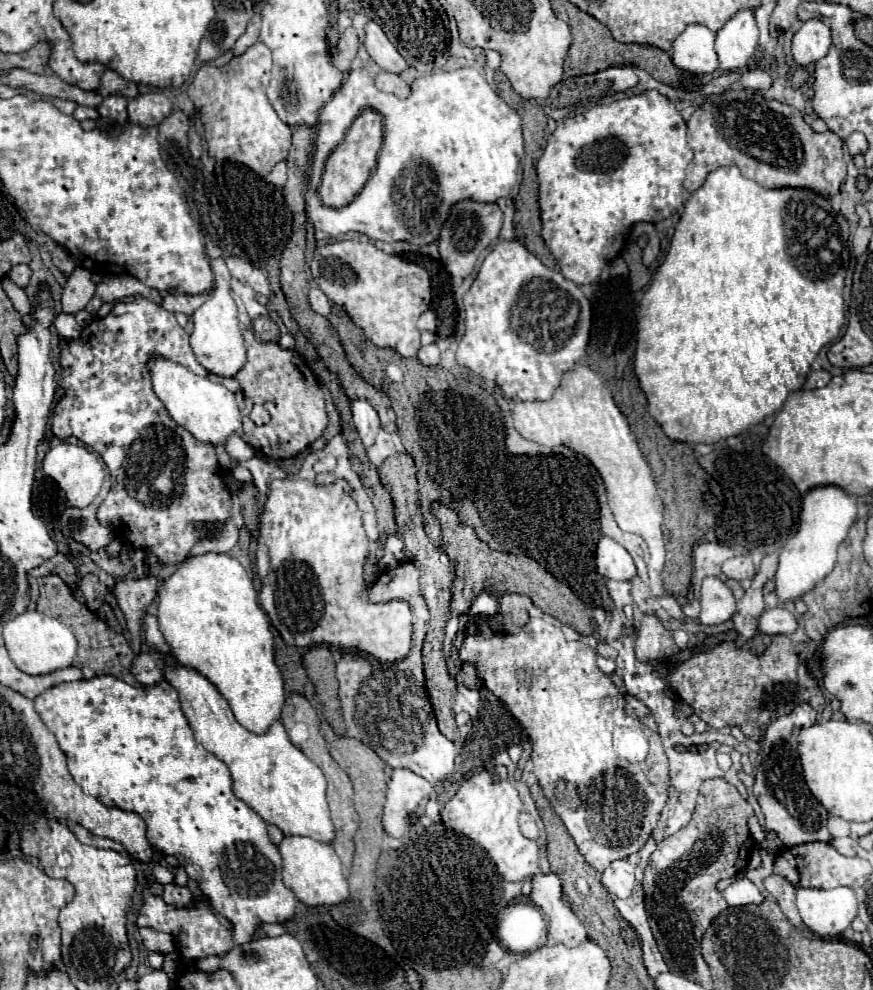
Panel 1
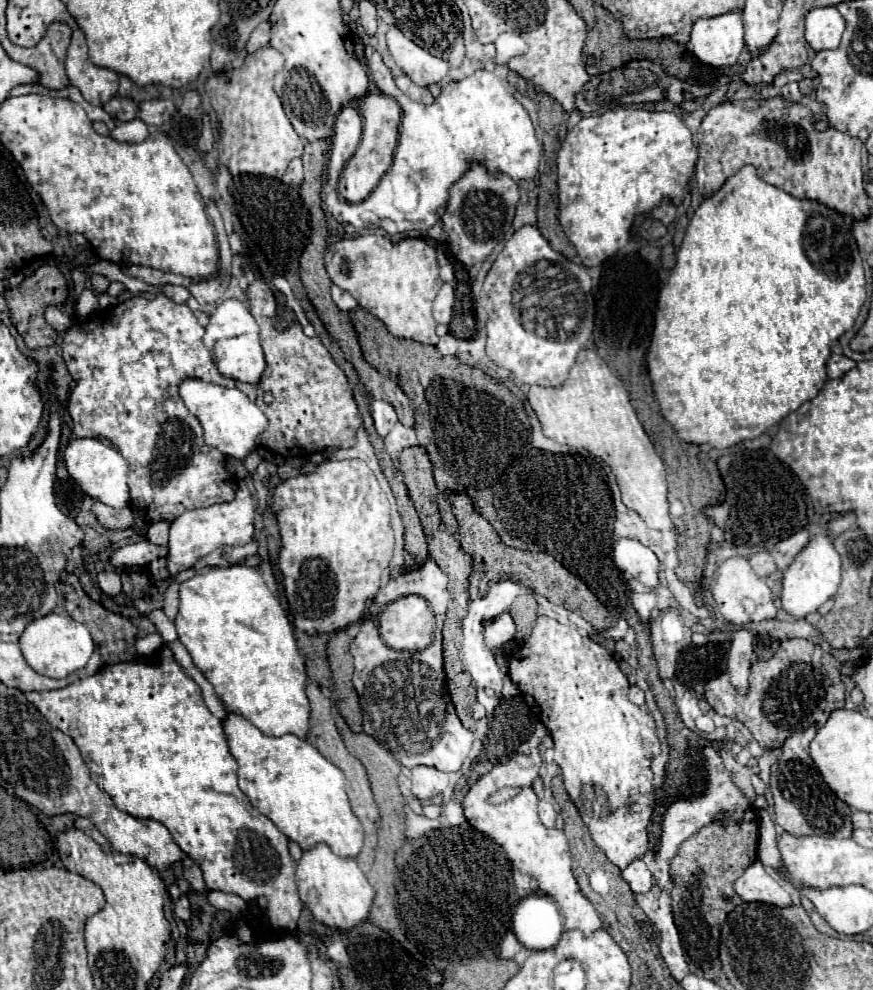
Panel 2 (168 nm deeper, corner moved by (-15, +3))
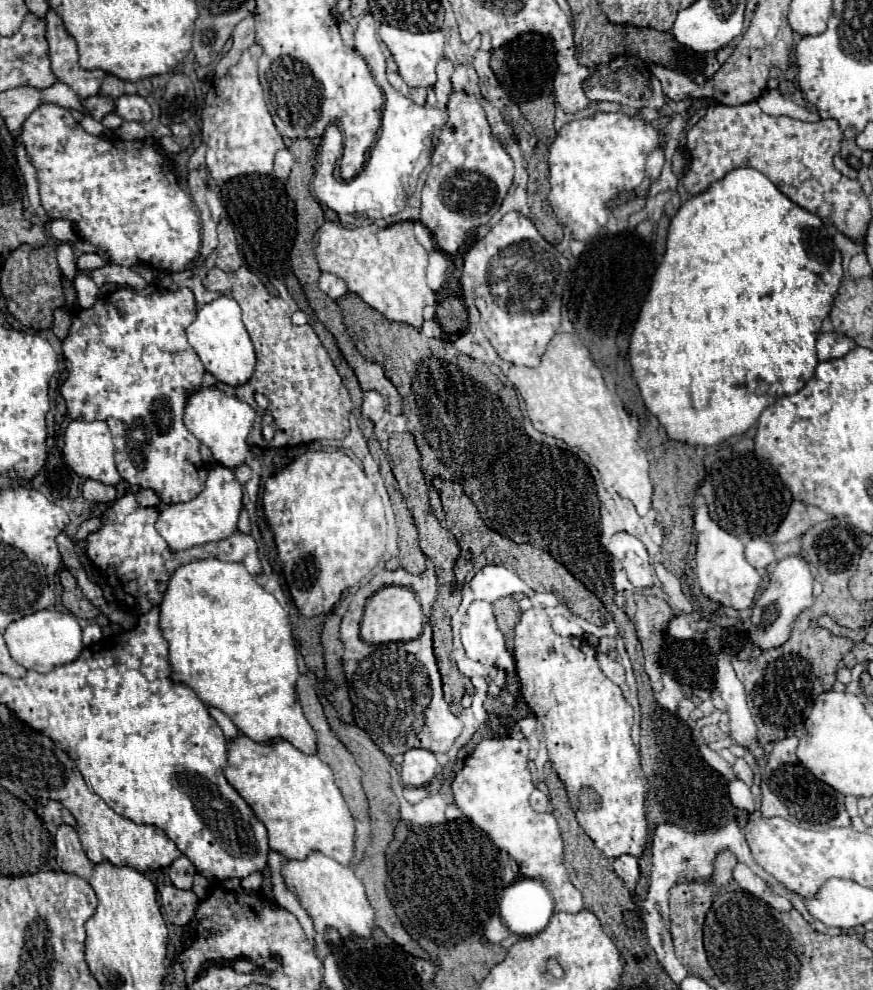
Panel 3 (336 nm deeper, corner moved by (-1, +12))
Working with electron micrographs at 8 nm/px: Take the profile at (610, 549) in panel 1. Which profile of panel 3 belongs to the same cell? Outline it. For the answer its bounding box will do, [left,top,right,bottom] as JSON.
[607,532,653,588]

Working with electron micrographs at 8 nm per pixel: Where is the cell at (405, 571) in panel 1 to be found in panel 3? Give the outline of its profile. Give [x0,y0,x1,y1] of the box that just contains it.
[341,566,463,756]

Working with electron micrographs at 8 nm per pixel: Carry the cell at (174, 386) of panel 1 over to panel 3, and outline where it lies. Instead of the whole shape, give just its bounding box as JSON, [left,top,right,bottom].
[183,388,255,470]

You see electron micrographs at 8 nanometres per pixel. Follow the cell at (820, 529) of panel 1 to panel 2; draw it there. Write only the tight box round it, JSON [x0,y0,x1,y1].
[783,533,841,617]

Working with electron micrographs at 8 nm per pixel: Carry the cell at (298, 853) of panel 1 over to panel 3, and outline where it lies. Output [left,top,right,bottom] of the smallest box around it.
[283,852,375,960]

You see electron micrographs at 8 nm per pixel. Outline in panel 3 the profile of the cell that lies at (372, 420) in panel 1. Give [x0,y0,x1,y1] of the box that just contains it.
[363,392,387,422]

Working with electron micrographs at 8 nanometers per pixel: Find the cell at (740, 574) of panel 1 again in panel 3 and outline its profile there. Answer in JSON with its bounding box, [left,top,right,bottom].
[745,540,777,570]

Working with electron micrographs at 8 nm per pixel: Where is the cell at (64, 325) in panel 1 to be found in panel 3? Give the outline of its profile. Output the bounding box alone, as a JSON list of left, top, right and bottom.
[57,244,77,280]

